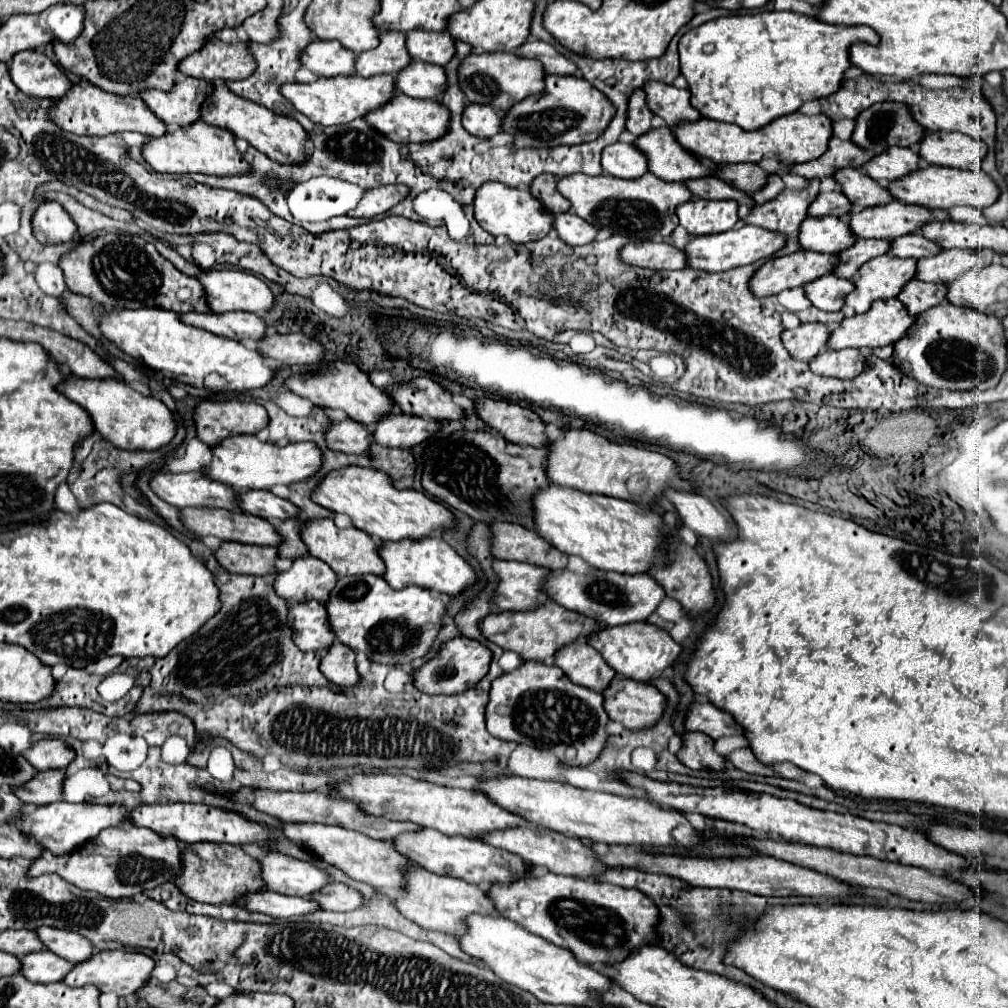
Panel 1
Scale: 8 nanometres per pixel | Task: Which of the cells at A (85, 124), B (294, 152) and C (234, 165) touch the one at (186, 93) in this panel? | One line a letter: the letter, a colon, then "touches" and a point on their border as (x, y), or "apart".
A: touches (155, 113)
B: touches (206, 102)
C: touches (186, 127)

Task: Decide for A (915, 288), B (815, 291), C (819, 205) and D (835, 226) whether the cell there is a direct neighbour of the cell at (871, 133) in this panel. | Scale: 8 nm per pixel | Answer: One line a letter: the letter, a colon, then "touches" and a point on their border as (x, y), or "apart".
A: apart
B: apart
C: apart
D: apart

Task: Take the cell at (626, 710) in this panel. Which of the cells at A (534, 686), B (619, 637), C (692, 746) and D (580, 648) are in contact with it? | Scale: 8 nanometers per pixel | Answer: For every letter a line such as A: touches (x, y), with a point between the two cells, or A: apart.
A: touches (603, 705)
B: touches (632, 678)
C: apart
D: touches (608, 683)

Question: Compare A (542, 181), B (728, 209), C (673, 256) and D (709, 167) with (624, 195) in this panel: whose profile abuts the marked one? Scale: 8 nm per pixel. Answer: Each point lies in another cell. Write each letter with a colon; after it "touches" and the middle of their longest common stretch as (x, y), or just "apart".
A: touches (563, 195)
B: touches (678, 206)
C: touches (647, 240)
D: touches (664, 180)

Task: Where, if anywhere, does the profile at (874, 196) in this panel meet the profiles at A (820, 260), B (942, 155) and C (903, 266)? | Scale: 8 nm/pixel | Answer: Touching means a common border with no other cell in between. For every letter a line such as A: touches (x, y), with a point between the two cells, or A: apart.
A: apart
B: apart
C: apart

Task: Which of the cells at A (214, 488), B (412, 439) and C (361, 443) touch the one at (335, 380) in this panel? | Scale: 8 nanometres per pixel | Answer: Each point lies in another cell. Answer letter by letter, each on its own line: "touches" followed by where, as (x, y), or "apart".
A: apart
B: touches (380, 418)
C: touches (360, 423)

